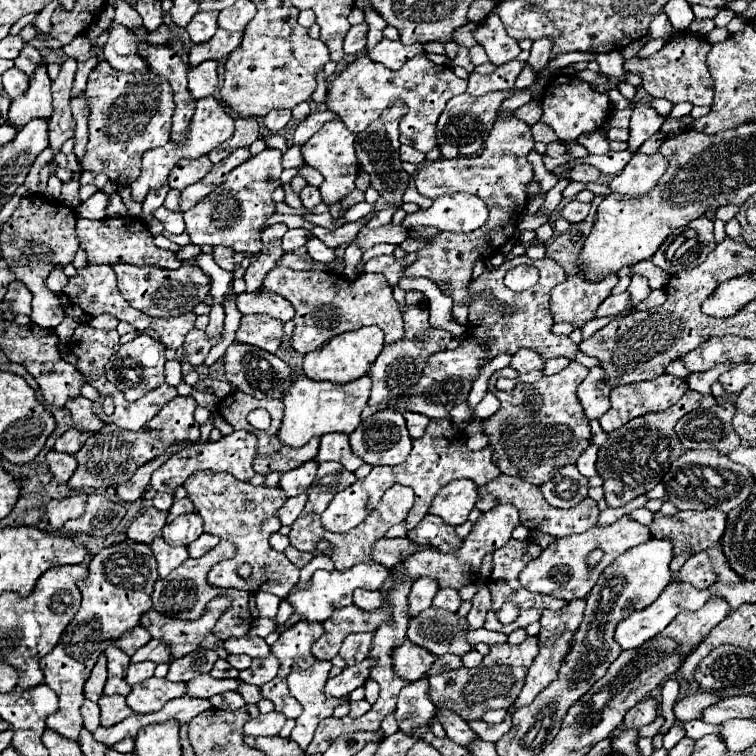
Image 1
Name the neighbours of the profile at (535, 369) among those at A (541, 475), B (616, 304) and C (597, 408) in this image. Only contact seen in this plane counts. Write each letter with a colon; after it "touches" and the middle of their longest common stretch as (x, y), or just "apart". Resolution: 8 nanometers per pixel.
A: touches (530, 382)
B: apart
C: apart

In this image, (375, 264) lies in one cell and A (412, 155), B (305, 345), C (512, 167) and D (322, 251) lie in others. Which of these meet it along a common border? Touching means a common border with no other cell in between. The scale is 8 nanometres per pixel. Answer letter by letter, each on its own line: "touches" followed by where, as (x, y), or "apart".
A: apart
B: touches (379, 273)
C: touches (407, 264)
D: apart

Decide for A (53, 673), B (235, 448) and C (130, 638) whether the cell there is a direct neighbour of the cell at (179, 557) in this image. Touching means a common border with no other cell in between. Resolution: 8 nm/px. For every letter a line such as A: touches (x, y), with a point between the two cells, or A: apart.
A: touches (156, 561)
B: apart
C: apart

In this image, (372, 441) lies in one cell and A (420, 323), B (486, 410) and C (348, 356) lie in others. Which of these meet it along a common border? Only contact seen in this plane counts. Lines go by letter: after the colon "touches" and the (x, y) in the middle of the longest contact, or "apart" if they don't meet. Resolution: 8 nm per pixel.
A: touches (391, 409)
B: apart
C: apart

